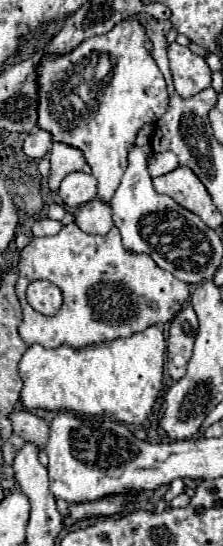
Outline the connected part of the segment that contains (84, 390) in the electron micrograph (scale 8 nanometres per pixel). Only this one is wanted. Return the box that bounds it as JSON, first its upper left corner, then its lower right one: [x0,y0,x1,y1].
[19,326,165,424]

